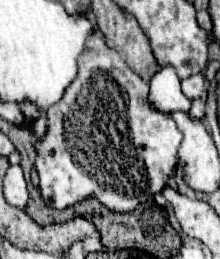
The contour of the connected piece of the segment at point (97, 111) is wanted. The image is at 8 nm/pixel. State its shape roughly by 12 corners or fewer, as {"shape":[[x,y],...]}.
{"shape":[[89,36],[35,144],[45,204],[129,212],[183,136]]}

